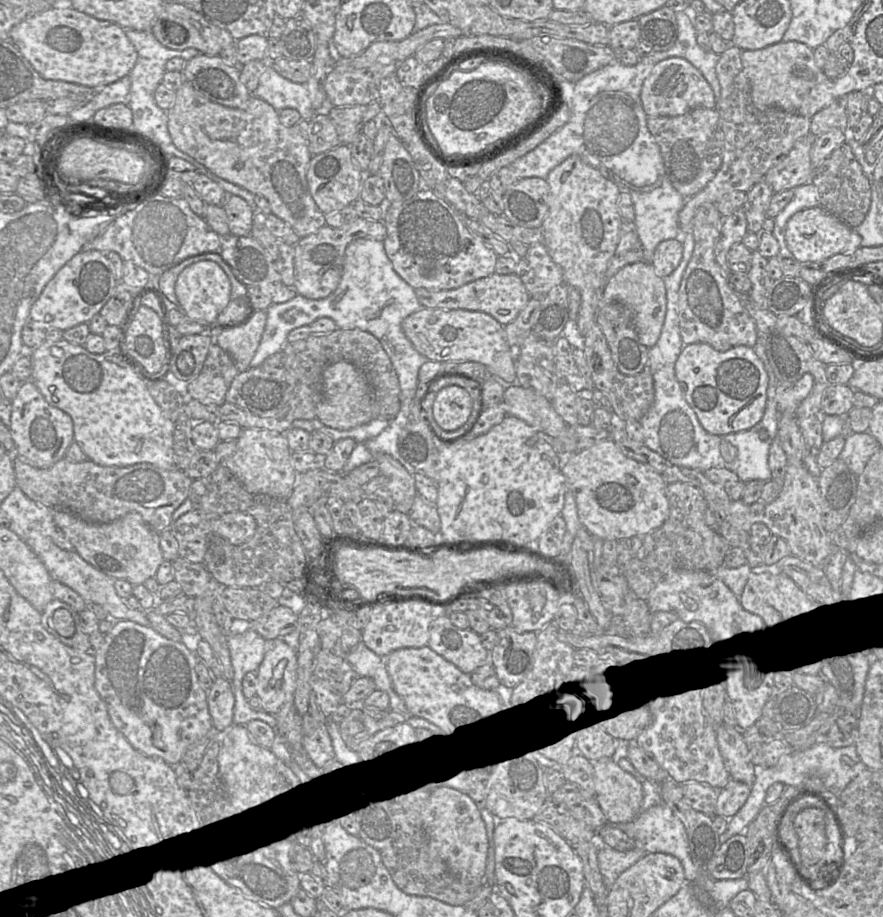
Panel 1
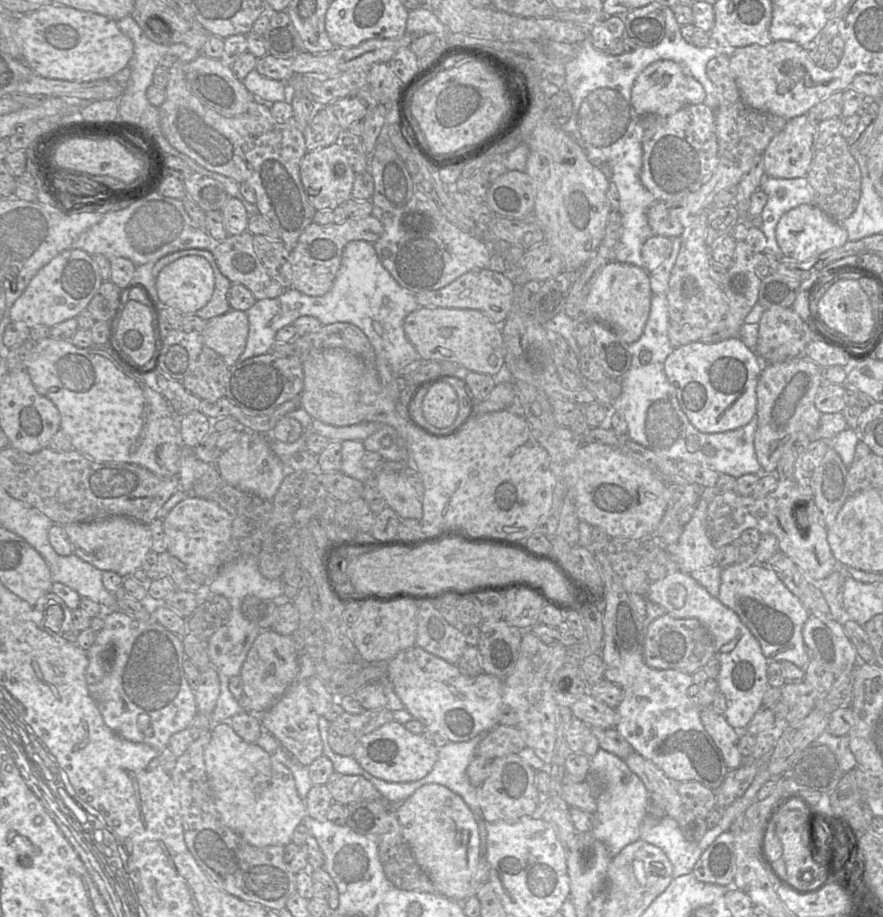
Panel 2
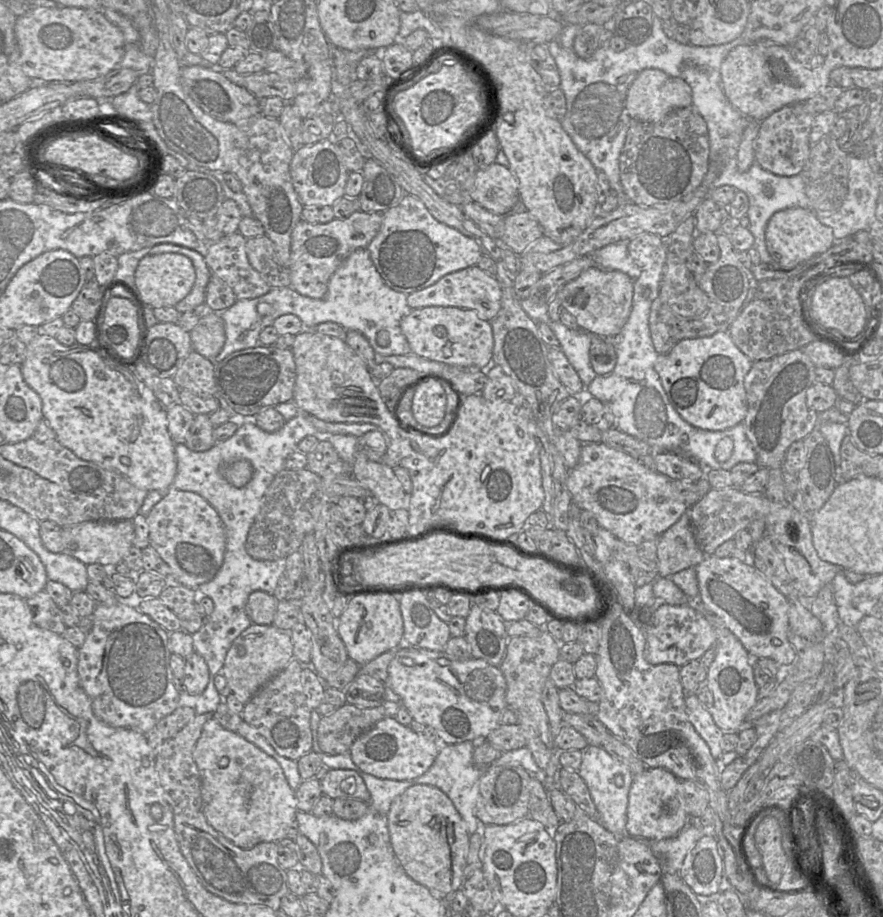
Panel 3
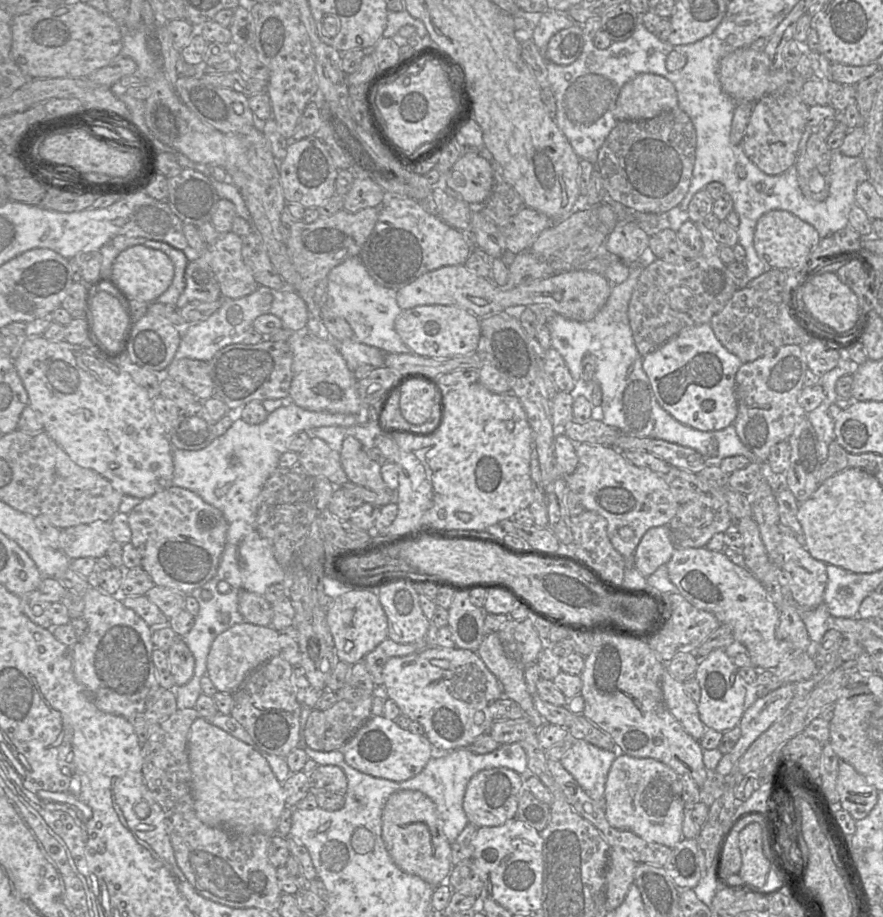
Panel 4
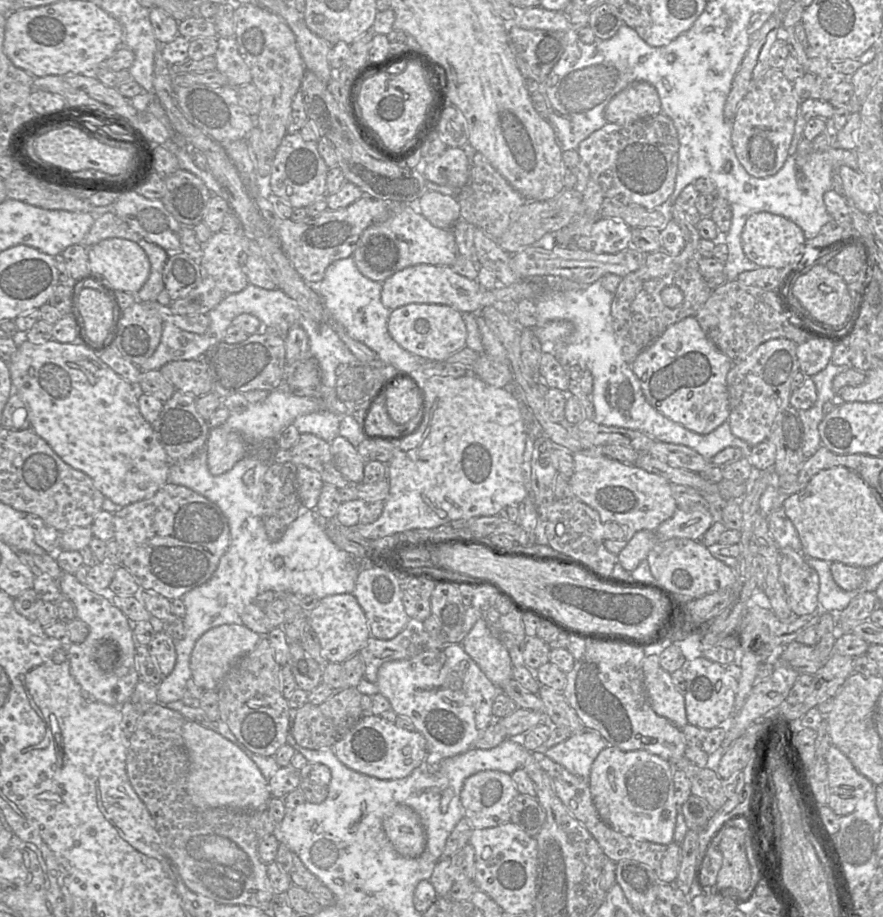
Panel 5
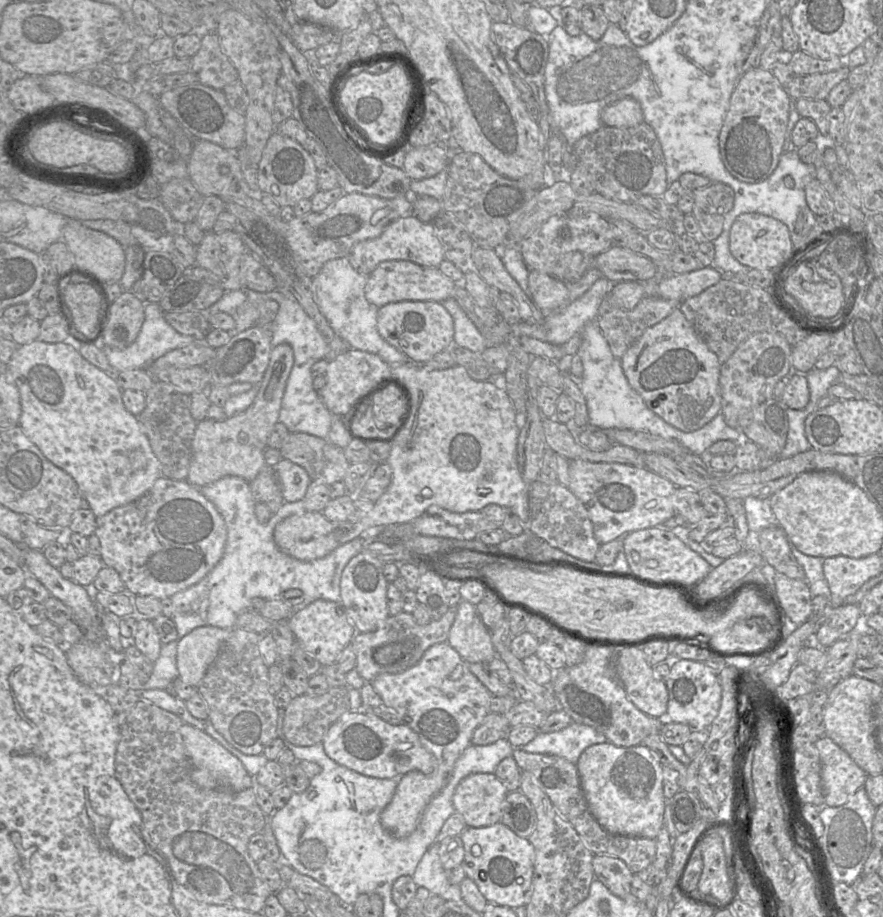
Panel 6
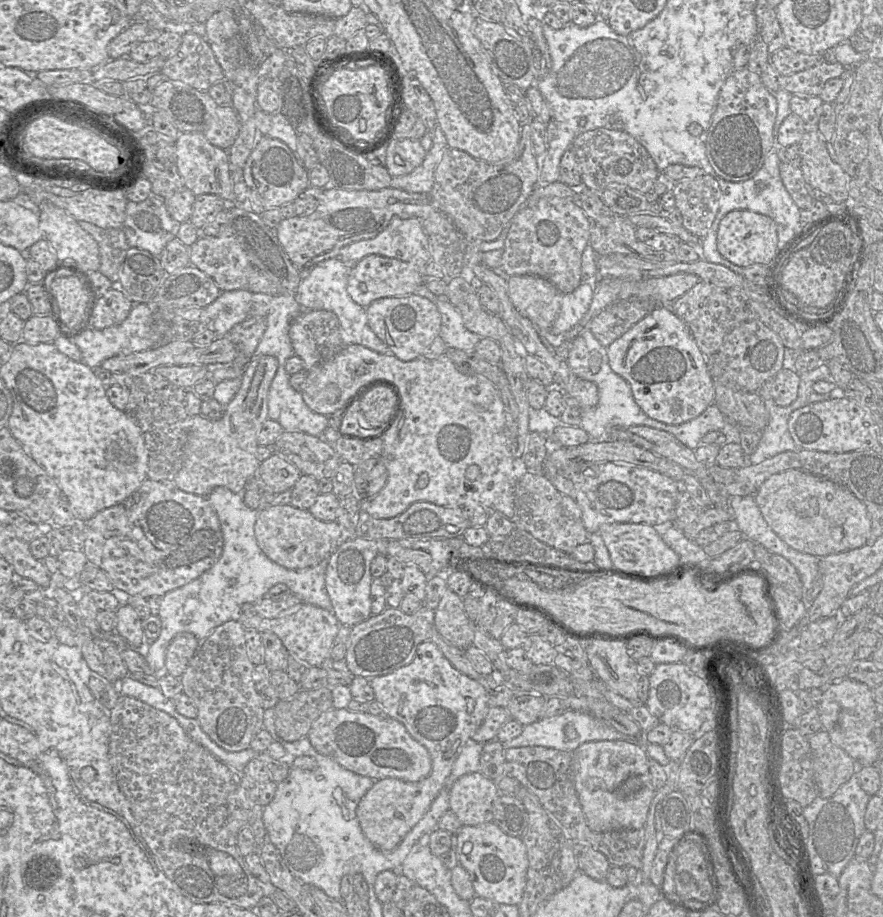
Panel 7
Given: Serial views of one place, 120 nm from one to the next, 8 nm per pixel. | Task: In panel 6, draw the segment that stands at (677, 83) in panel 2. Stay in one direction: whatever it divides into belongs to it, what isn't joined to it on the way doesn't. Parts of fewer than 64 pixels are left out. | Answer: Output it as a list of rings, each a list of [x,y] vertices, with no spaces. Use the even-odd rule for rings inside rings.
[[[625,97],[606,106],[601,119],[605,126],[628,128],[643,122],[643,112],[636,99]]]

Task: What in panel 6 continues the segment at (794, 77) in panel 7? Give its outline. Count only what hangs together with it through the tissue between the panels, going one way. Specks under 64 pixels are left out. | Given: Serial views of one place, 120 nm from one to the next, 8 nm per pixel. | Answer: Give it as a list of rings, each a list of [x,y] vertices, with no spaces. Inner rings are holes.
[[[843,67],[827,73],[796,76],[787,86],[788,95],[797,100],[826,100],[830,91],[841,81],[847,81],[850,68]]]

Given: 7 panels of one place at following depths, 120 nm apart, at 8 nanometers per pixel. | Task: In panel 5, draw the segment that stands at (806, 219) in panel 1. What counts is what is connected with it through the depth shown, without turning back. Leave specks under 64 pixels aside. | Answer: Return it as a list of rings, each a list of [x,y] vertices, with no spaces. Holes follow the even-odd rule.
[[[769,212],[751,215],[741,233],[741,245],[746,257],[760,268],[788,269],[796,265],[805,253],[806,237],[791,220]]]

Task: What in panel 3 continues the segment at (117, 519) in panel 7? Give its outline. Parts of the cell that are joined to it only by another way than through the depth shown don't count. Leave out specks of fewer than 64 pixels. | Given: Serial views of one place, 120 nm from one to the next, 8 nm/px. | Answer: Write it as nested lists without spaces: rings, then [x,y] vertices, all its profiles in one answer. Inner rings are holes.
[[[170,488],[152,507],[146,522],[149,547],[171,568],[172,580],[167,580],[168,585],[197,589],[215,577],[224,560],[225,528],[217,511],[204,498],[194,492]]]

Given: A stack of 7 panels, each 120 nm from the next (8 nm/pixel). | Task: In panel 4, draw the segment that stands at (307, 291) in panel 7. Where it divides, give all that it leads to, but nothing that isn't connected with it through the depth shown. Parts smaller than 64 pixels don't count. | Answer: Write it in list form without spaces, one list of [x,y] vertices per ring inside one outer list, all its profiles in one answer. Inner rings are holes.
[[[359,256],[346,259],[329,272],[325,305],[349,323],[359,342],[384,353],[411,353],[394,328],[396,318],[403,311],[397,304],[396,291],[376,283]]]

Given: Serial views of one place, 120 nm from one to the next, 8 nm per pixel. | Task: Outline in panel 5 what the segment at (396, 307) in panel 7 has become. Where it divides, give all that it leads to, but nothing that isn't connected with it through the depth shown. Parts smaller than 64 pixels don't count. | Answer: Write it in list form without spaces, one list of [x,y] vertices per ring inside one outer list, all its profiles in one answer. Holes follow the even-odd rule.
[[[412,303],[398,307],[389,315],[388,332],[403,349],[427,360],[445,361],[466,346],[462,313],[448,305]]]

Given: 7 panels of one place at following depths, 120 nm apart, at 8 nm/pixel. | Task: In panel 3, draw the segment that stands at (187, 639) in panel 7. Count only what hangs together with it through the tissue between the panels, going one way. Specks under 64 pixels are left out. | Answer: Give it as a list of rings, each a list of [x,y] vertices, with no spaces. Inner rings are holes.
[[[253,623],[233,641],[223,667],[217,674],[222,674],[227,679],[232,694],[242,703],[246,703],[293,658],[293,644],[289,632],[279,630],[273,625]]]

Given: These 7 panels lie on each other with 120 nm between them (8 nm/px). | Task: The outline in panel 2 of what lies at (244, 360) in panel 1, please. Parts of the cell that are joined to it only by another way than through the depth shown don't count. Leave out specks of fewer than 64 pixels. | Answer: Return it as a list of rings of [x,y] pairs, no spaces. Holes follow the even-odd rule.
[[[231,309],[207,321],[201,336],[204,346],[217,352],[231,367],[239,361],[245,349],[248,332],[246,312]]]

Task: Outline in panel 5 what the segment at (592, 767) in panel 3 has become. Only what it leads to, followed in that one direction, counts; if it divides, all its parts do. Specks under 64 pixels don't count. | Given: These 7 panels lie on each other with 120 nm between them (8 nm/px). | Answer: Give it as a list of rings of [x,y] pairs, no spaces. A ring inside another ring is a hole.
[[[594,730],[572,734],[565,741],[551,747],[544,753],[570,773],[589,779],[592,764],[598,754],[611,744]]]

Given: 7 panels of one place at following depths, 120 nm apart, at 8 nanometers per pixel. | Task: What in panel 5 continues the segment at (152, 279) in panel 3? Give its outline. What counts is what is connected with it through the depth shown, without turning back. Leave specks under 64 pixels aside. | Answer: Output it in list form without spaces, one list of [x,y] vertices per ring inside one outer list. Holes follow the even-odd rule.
[[[108,238],[88,248],[90,271],[102,274],[116,291],[135,293],[147,281],[151,265],[136,242]]]

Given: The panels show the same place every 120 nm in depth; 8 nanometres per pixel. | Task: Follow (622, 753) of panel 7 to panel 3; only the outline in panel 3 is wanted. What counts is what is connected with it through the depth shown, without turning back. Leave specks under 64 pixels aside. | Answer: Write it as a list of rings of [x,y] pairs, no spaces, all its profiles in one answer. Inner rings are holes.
[[[647,768],[635,775],[628,795],[627,835],[644,841],[657,841],[676,836],[687,825],[682,807],[678,779],[663,768]]]

